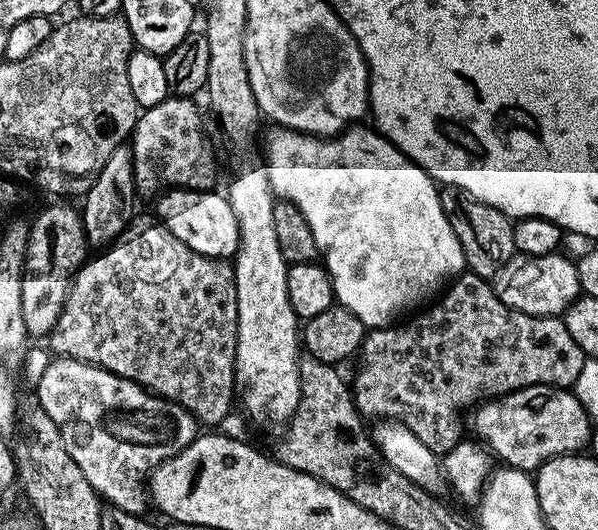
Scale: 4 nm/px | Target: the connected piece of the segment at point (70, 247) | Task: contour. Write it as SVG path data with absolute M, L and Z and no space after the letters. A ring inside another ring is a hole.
M54 204L44 209L30 222L30 239L26 253L26 271L22 281L22 299L24 300L24 324L31 339L45 339L53 332L70 284L79 266L87 261L88 243L85 228L82 226L81 213L66 204Z

